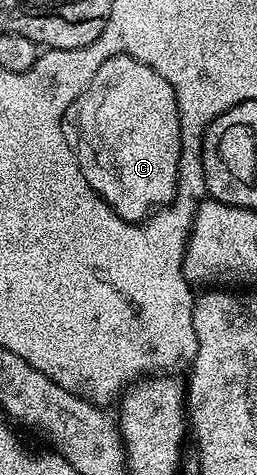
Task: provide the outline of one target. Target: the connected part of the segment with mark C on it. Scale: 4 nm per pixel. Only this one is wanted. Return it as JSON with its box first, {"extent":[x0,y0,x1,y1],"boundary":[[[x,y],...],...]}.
{"extent":[72,56,180,219],"boundary":[[[112,56],[102,64],[104,68],[93,80],[92,88],[80,96],[76,108],[72,108],[72,124],[84,128],[84,156],[80,156],[80,164],[84,164],[88,180],[92,180],[124,215],[140,219],[140,212],[148,204],[156,200],[164,204],[164,198],[176,192],[174,166],[180,166],[180,111],[176,91],[162,74],[133,56]]]}

